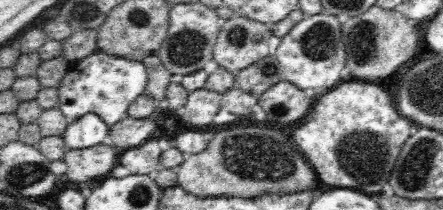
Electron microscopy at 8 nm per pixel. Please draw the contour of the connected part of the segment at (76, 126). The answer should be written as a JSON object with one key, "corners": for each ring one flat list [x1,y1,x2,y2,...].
{"corners":[[88,112,68,123,62,137,68,149,95,147,109,136,110,125,94,112]]}

